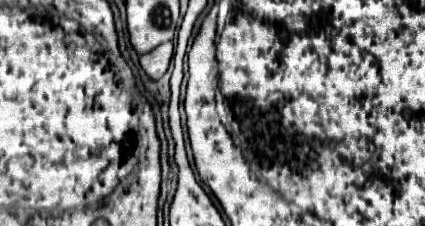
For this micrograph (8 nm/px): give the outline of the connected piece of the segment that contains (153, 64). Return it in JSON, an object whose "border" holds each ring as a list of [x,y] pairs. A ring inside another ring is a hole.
{"border":[[[164,42],[156,46],[156,50],[150,50],[148,54],[140,56],[140,66],[152,80],[158,80],[168,70],[170,58],[172,58],[172,42]]]}

